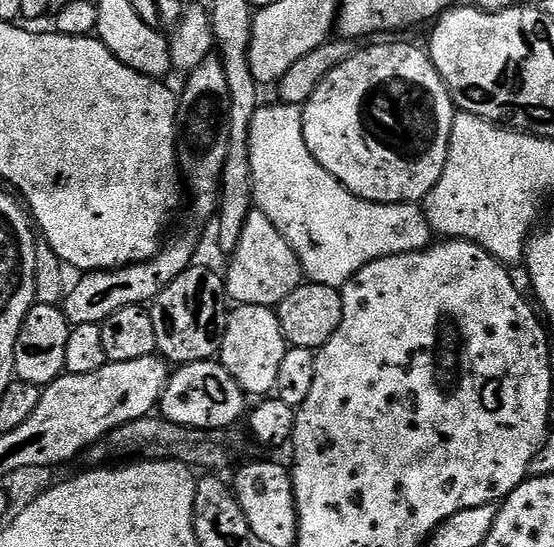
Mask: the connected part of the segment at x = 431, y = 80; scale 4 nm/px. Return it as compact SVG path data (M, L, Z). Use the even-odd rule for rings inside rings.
M380 43L377 47L368 47L365 51L357 50L338 69L334 69L314 89L314 93L303 104L304 112L304 136L310 153L326 169L326 173L333 175L350 193L354 193L360 199L371 203L420 203L434 189L438 177L442 177L442 169L448 160L448 146L450 145L450 133L452 132L452 118L458 114L452 101L452 93L442 81L438 69L428 58L427 50L411 47L408 43Z

